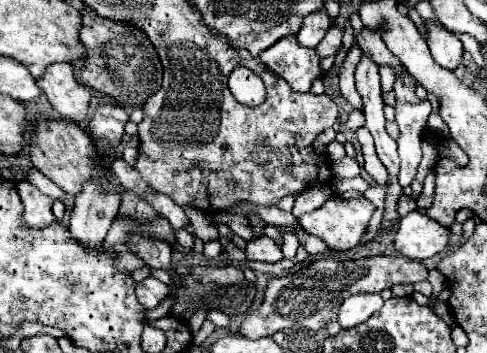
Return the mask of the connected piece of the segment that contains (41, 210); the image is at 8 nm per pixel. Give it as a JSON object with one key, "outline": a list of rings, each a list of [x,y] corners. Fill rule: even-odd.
{"outline":[[[21,182],[17,184],[17,192],[21,196],[21,202],[25,206],[25,212],[23,212],[23,220],[27,226],[33,226],[33,228],[43,228],[43,226],[49,226],[55,216],[51,212],[51,206],[55,202],[55,198],[51,196],[45,196],[41,194],[33,184],[29,182]]]}

